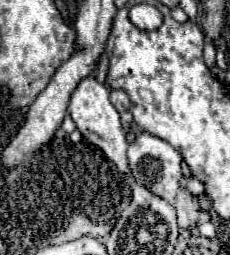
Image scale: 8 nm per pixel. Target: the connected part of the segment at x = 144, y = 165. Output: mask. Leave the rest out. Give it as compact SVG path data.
M141 132L141 134L137 134L135 142L129 144L127 160L129 160L131 176L139 184L143 184L149 192L153 192L155 196L167 200L175 208L175 212L177 212L177 224L179 224L181 230L197 228L201 206L199 206L197 196L191 194L185 186L181 186L181 180L183 180L181 162L183 162L183 158L181 158L181 154L171 144L167 144L165 140L161 140L157 136L151 136L147 132Z

